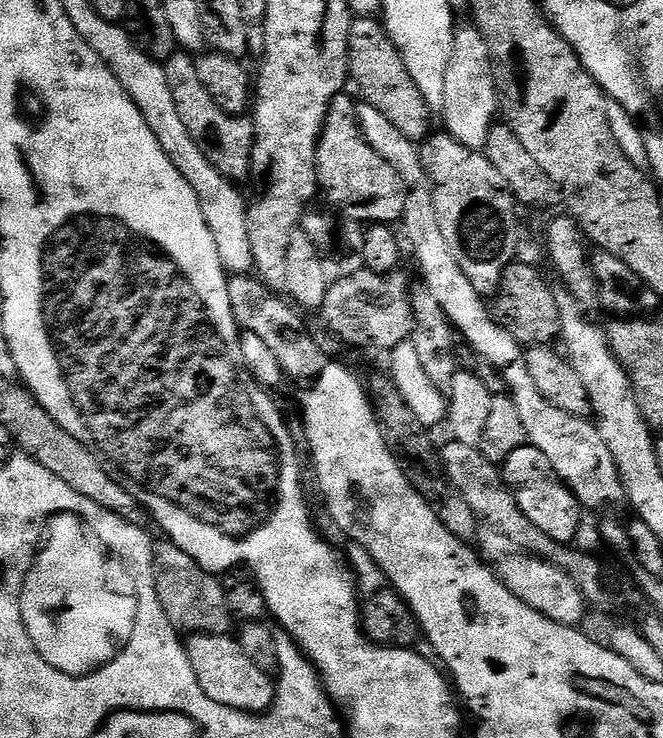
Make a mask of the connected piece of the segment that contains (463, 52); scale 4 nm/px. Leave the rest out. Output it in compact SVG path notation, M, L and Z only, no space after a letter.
M475 23L457 27L452 34L450 62L446 62L446 90L444 91L443 131L462 146L487 149L488 132L498 116L498 89L492 55Z

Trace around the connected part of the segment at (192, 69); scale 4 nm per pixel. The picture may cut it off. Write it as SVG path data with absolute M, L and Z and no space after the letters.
M183 50L172 53L169 60L163 61L164 73L166 74L166 86L170 88L170 94L174 100L174 106L178 110L178 118L190 130L190 138L206 154L206 158L222 175L227 176L233 182L240 182L243 176L247 177L252 163L252 142L254 139L254 124L251 119L244 116L227 116L210 98L208 91L202 86L202 82L196 73L196 65L193 57Z

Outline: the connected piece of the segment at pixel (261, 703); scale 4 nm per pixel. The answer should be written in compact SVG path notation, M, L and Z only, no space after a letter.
M192 634L187 637L188 658L198 678L198 686L214 702L224 708L239 712L263 714L276 699L276 686L273 677L268 677L259 668L257 661L249 657L235 639L228 634Z

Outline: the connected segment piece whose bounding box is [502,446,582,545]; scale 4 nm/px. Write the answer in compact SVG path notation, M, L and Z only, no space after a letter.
M531 446L514 450L514 454L504 460L502 473L522 514L526 514L526 518L530 518L530 522L534 522L534 526L538 526L538 530L542 530L542 534L546 534L554 542L571 545L572 539L580 532L582 505L576 495L560 481L550 462L546 462L546 454Z

